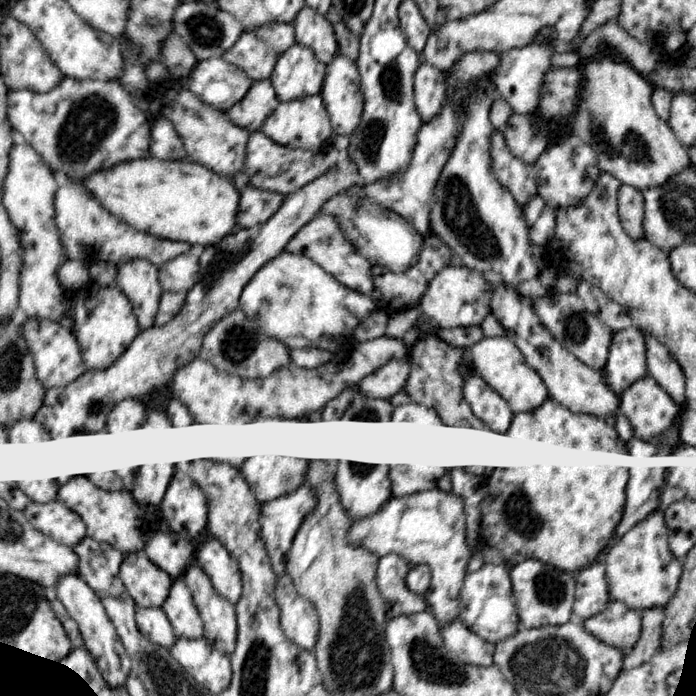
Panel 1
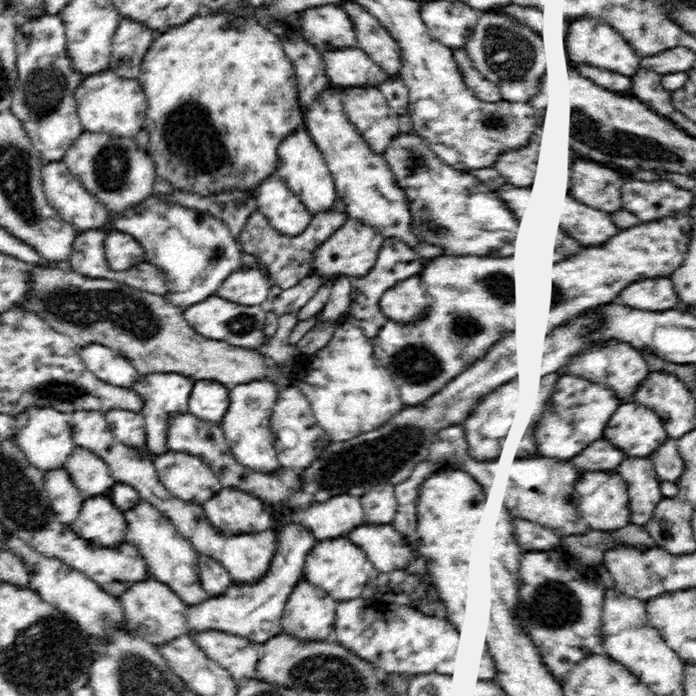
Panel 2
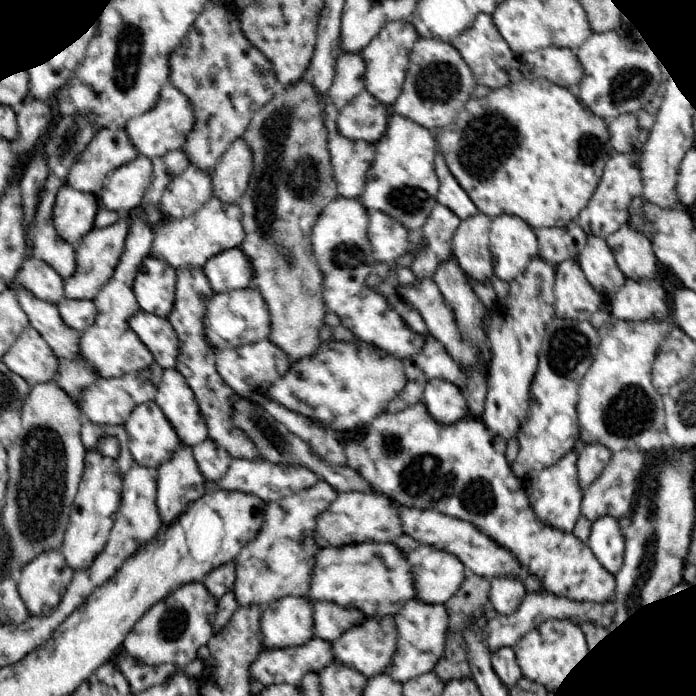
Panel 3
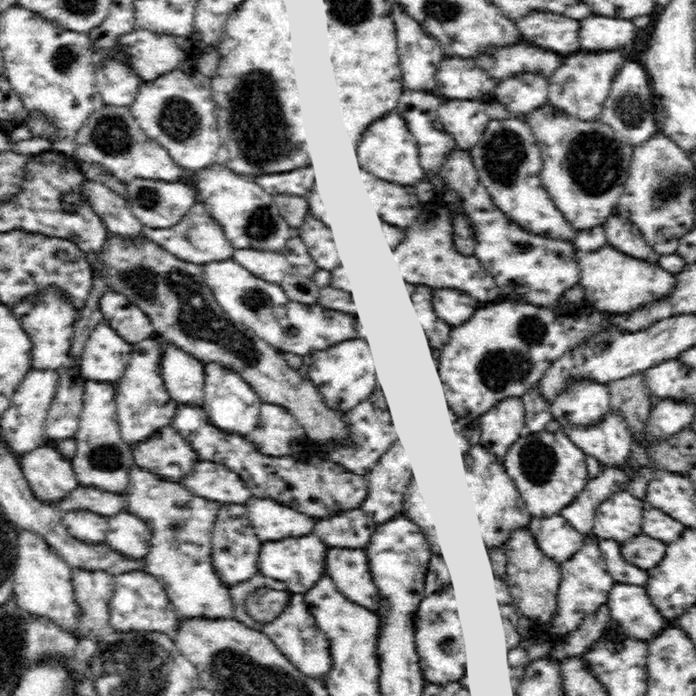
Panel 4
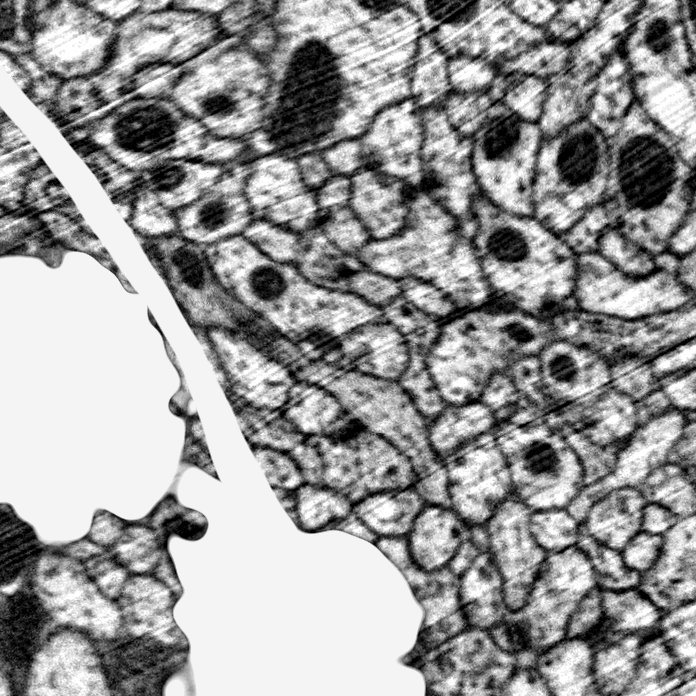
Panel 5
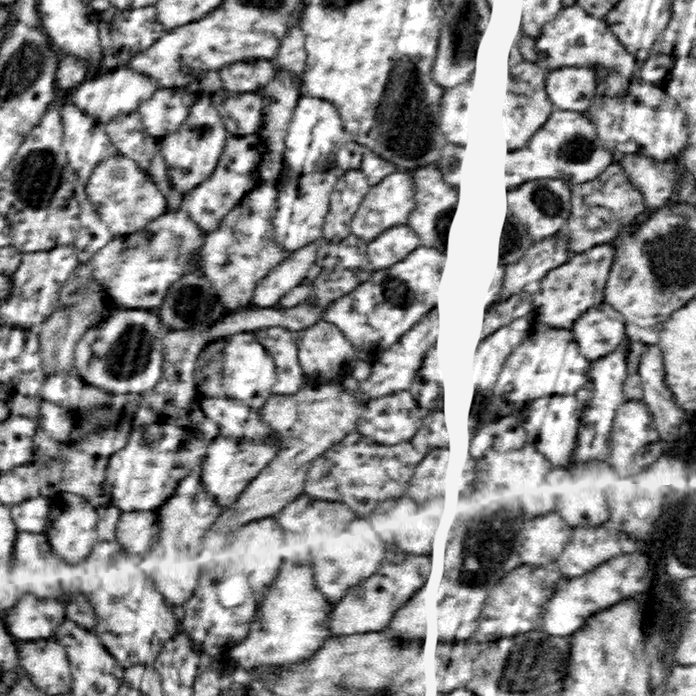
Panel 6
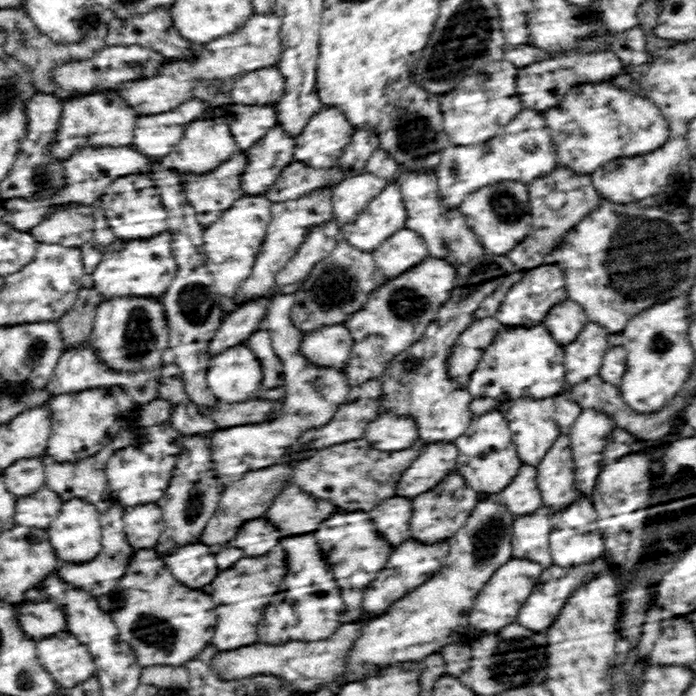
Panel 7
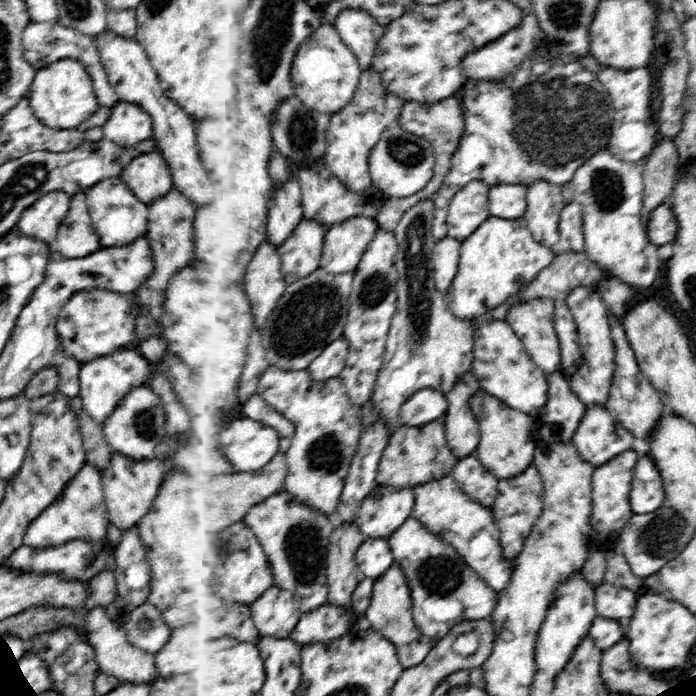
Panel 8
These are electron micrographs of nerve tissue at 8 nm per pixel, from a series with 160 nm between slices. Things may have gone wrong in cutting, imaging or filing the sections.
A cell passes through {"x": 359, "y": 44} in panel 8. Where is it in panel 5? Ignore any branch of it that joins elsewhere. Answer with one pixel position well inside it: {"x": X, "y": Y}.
{"x": 153, "y": 82}

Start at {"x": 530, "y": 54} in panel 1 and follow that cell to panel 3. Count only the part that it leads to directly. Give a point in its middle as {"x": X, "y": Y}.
{"x": 605, "y": 541}

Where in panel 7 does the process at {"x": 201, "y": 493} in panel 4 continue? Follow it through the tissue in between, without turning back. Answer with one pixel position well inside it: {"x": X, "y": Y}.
{"x": 435, "y": 459}

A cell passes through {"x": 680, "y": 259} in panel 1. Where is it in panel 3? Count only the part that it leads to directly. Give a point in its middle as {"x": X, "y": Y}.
{"x": 692, "y": 313}

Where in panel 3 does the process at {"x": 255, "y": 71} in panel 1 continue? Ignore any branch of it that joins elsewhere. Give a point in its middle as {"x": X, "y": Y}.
{"x": 285, "y": 667}

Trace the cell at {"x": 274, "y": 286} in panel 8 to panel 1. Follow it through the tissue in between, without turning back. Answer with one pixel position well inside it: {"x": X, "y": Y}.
{"x": 390, "y": 242}

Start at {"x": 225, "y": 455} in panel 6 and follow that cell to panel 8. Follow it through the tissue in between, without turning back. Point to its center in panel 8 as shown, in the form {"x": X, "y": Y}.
{"x": 324, "y": 440}

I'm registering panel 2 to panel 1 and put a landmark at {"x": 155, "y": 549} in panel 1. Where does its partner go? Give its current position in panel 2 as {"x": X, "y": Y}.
{"x": 136, "y": 509}

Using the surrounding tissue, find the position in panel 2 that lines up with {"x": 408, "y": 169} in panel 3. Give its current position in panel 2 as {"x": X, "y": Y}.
{"x": 196, "y": 237}

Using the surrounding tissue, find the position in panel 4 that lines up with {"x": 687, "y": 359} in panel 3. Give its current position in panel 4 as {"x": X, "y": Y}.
{"x": 585, "y": 77}

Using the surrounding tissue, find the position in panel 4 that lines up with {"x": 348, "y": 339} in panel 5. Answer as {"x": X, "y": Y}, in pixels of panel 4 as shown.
{"x": 323, "y": 354}

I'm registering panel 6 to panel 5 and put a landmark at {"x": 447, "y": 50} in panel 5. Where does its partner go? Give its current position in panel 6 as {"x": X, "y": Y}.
{"x": 269, "y": 54}

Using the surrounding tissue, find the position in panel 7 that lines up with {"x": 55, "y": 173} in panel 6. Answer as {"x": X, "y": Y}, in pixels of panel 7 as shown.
{"x": 66, "y": 174}

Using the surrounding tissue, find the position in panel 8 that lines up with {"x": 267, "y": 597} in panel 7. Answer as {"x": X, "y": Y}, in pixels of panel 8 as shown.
{"x": 419, "y": 604}

